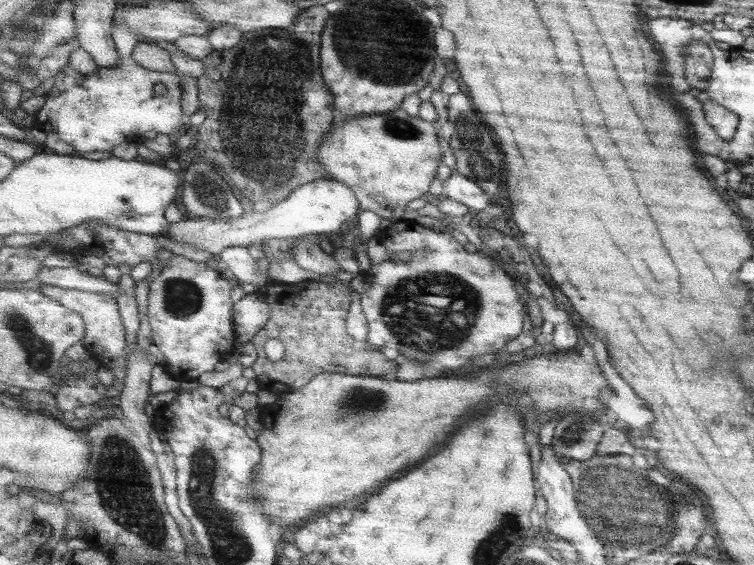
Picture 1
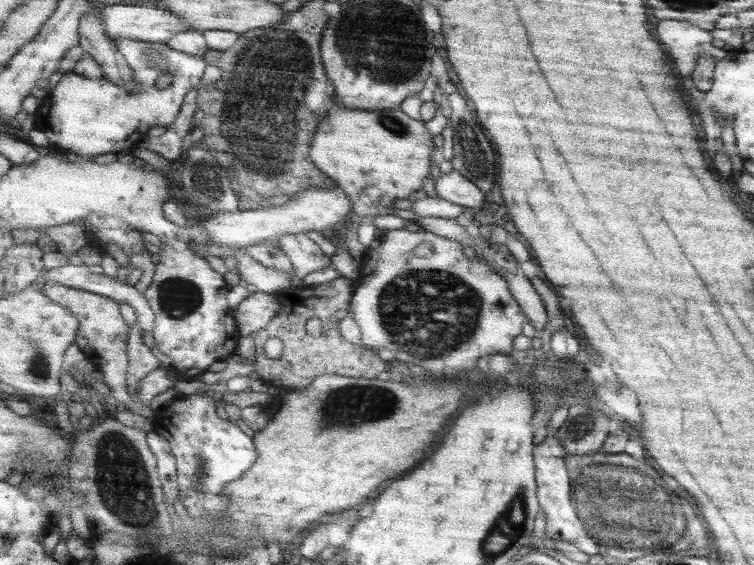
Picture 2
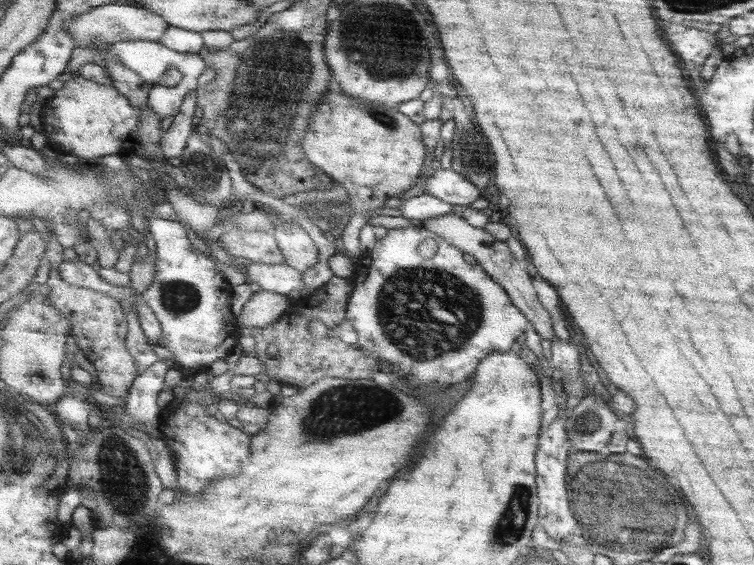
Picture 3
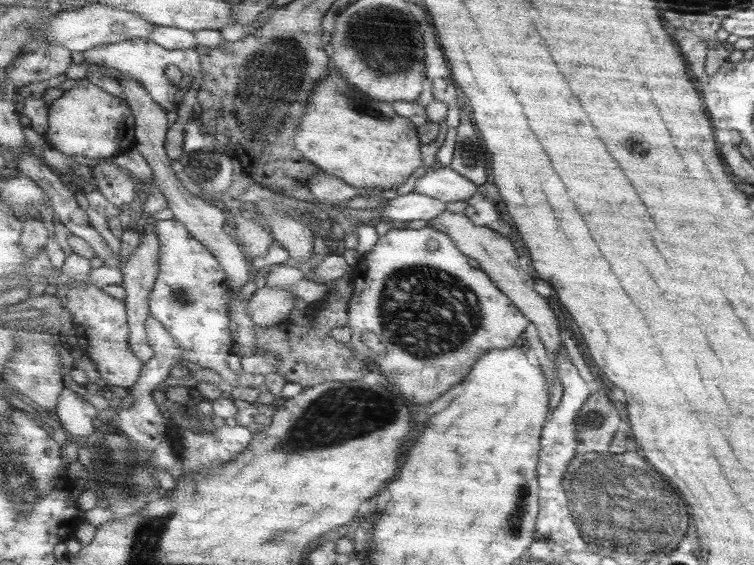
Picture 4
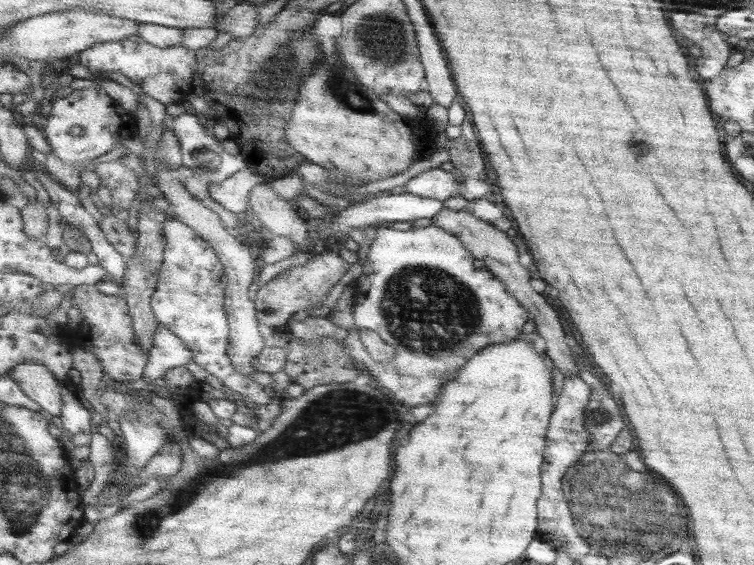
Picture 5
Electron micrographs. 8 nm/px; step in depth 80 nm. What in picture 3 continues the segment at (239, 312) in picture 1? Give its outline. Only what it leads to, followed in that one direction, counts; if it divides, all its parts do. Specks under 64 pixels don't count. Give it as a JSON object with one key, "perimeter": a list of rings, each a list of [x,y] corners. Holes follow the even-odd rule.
{"perimeter":[[[258,291],[245,303],[236,319],[240,326],[244,326],[244,333],[251,333],[276,323],[290,306],[290,296]]]}

